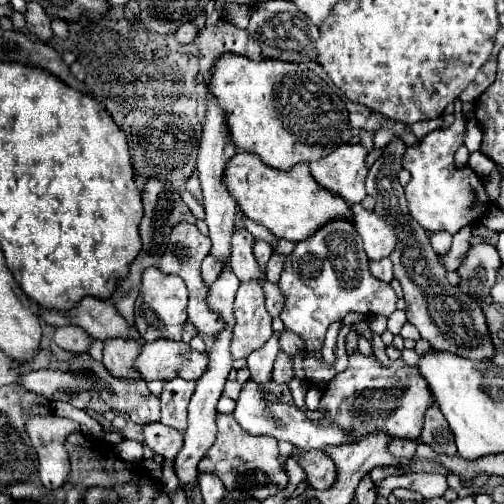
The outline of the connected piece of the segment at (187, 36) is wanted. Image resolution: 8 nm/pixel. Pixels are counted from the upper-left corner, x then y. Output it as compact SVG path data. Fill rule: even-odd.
M186 22L186 24L182 24L182 26L178 28L176 40L178 40L180 44L188 44L188 42L192 42L192 40L198 36L198 32L200 32L200 28L198 28L194 22Z

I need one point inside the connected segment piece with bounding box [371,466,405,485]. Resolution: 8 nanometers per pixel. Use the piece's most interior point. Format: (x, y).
(377, 474)

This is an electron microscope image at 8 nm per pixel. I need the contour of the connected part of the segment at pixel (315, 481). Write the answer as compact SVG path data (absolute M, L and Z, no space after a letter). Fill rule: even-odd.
M310 450L306 454L302 452L300 456L304 456L304 460L300 460L300 466L308 474L308 482L318 490L330 488L330 484L336 480L336 464L324 456L322 450Z

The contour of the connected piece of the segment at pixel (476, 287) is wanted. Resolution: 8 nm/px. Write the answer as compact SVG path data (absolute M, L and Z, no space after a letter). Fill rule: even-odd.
M482 242L478 246L472 246L464 264L458 268L458 274L462 278L458 288L474 298L480 298L480 294L488 294L496 282L500 266L502 262L498 250L492 244Z

